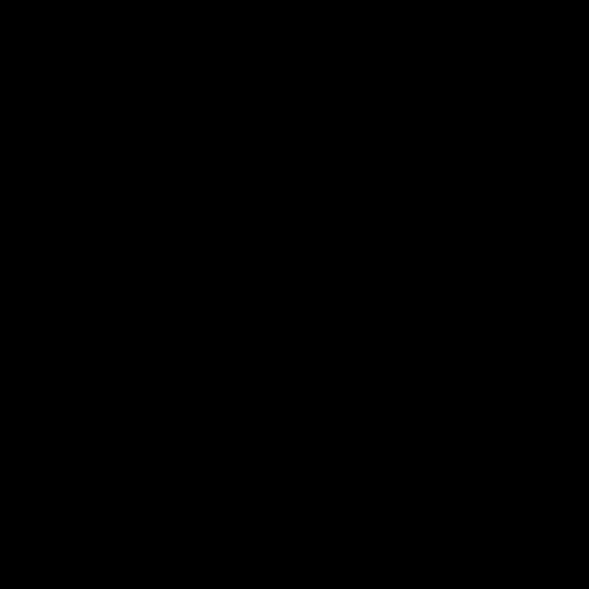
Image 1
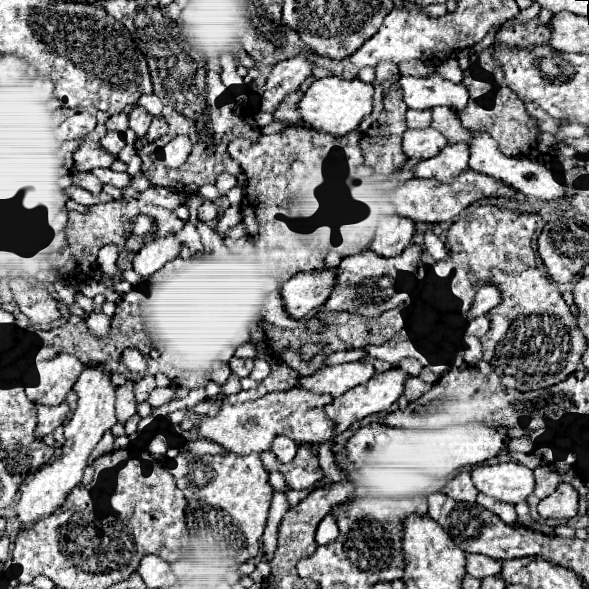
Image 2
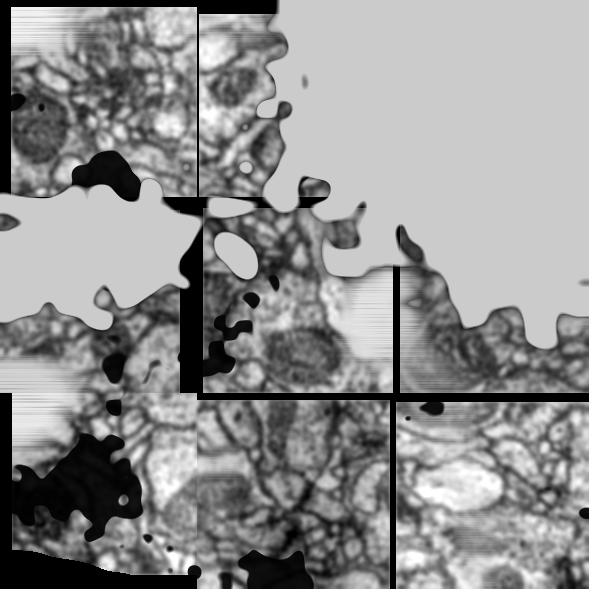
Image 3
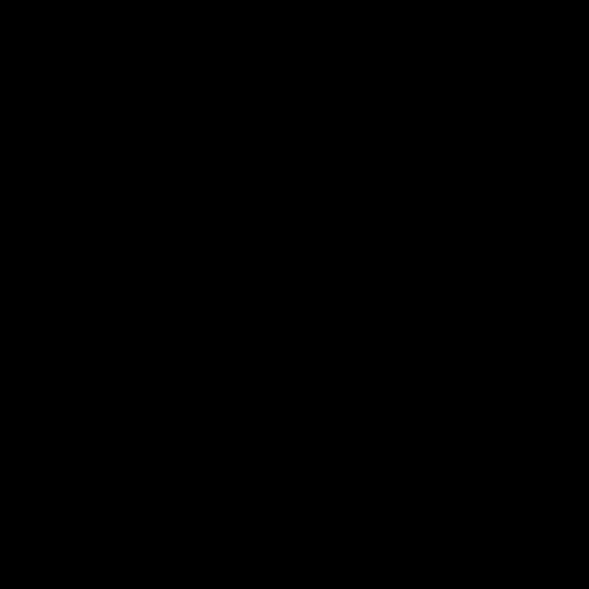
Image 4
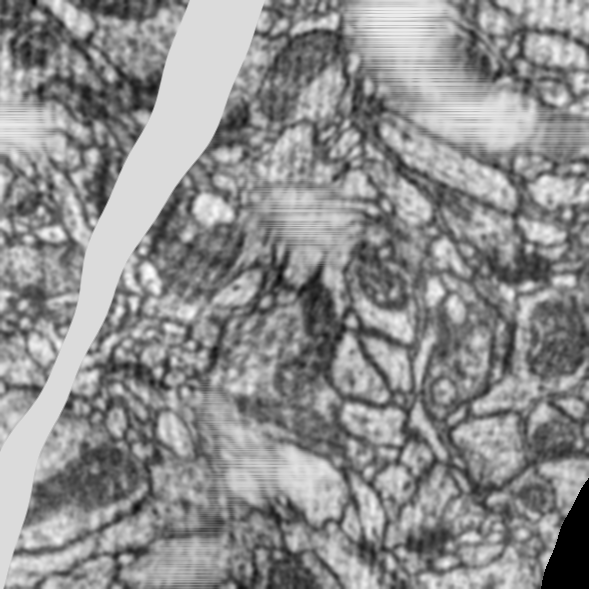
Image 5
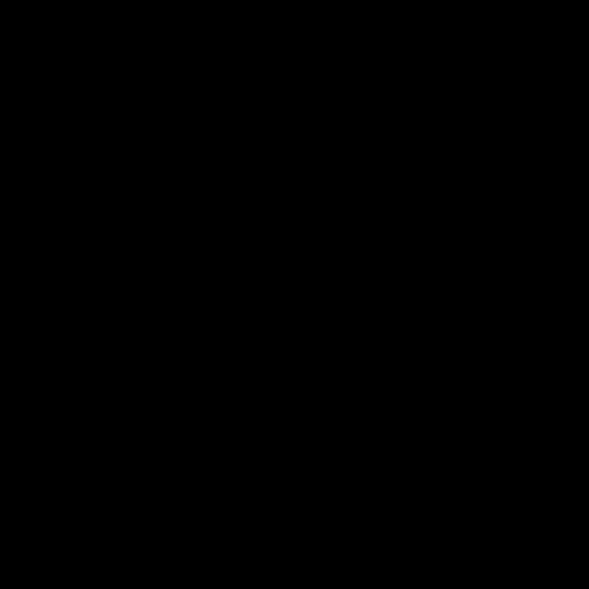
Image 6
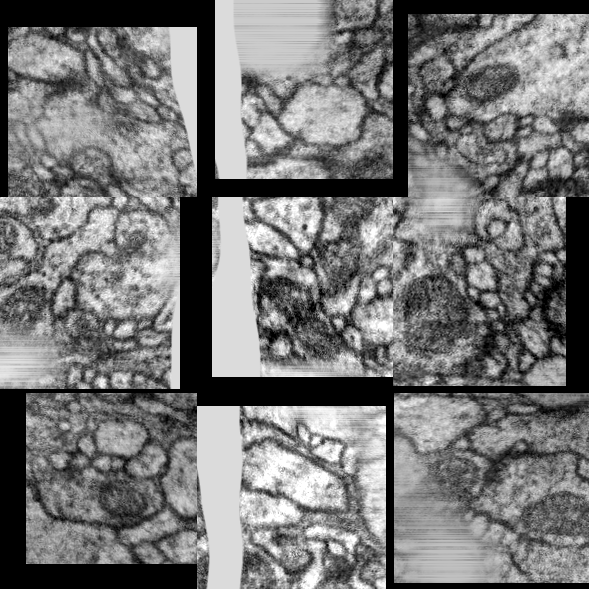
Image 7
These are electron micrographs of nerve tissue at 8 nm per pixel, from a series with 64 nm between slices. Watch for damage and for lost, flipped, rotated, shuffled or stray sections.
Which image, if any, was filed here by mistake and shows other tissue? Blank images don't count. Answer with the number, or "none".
none

